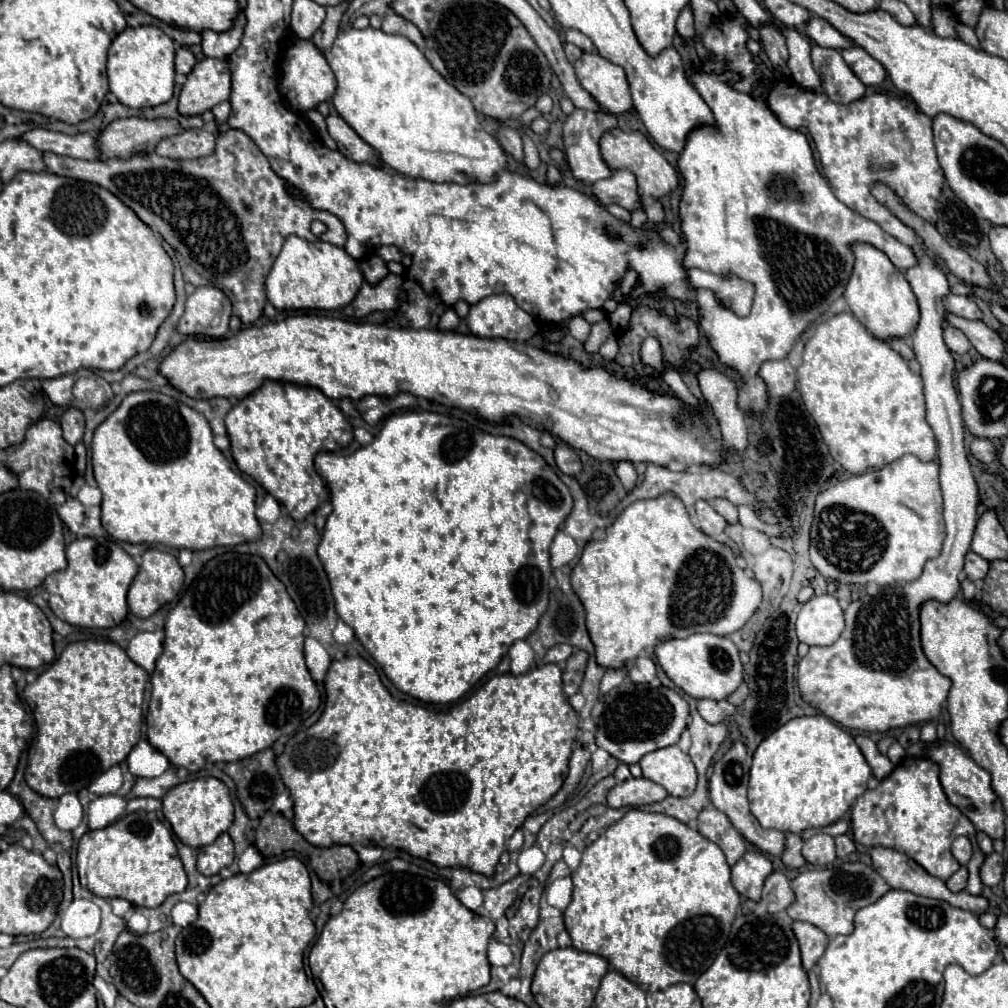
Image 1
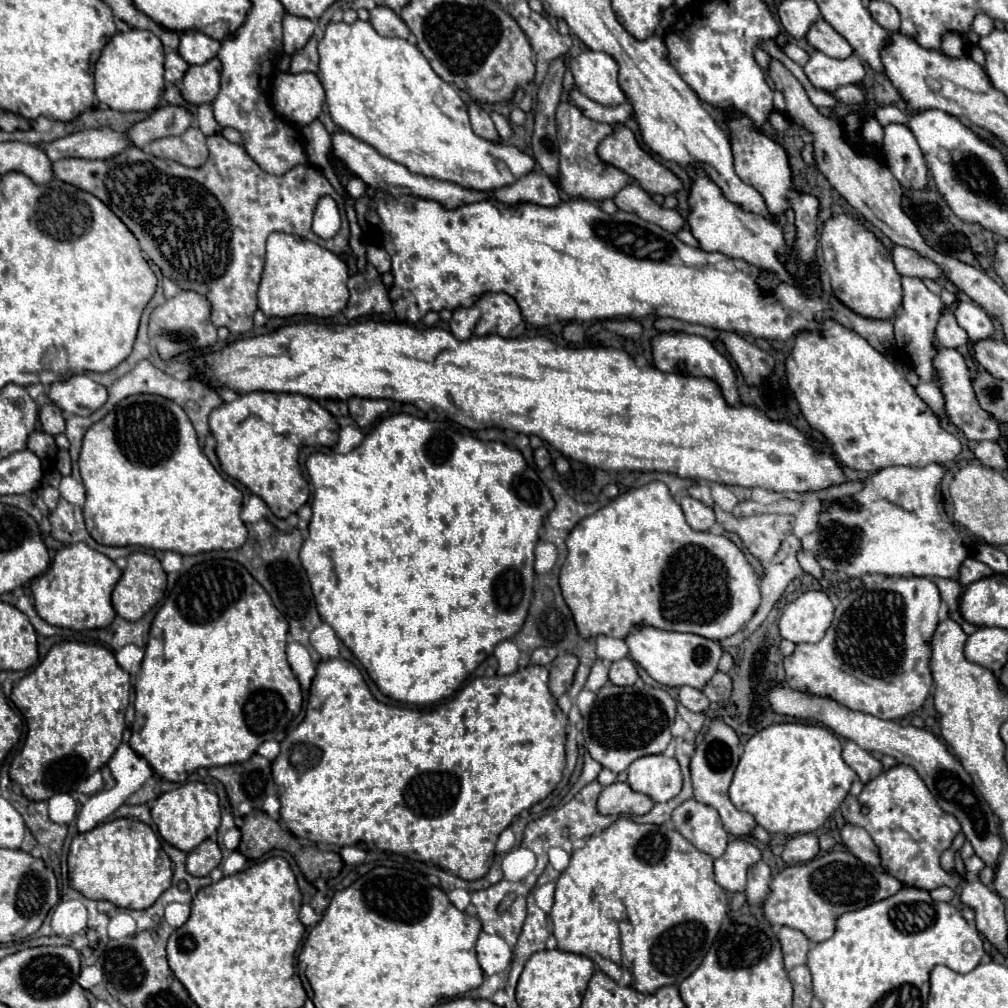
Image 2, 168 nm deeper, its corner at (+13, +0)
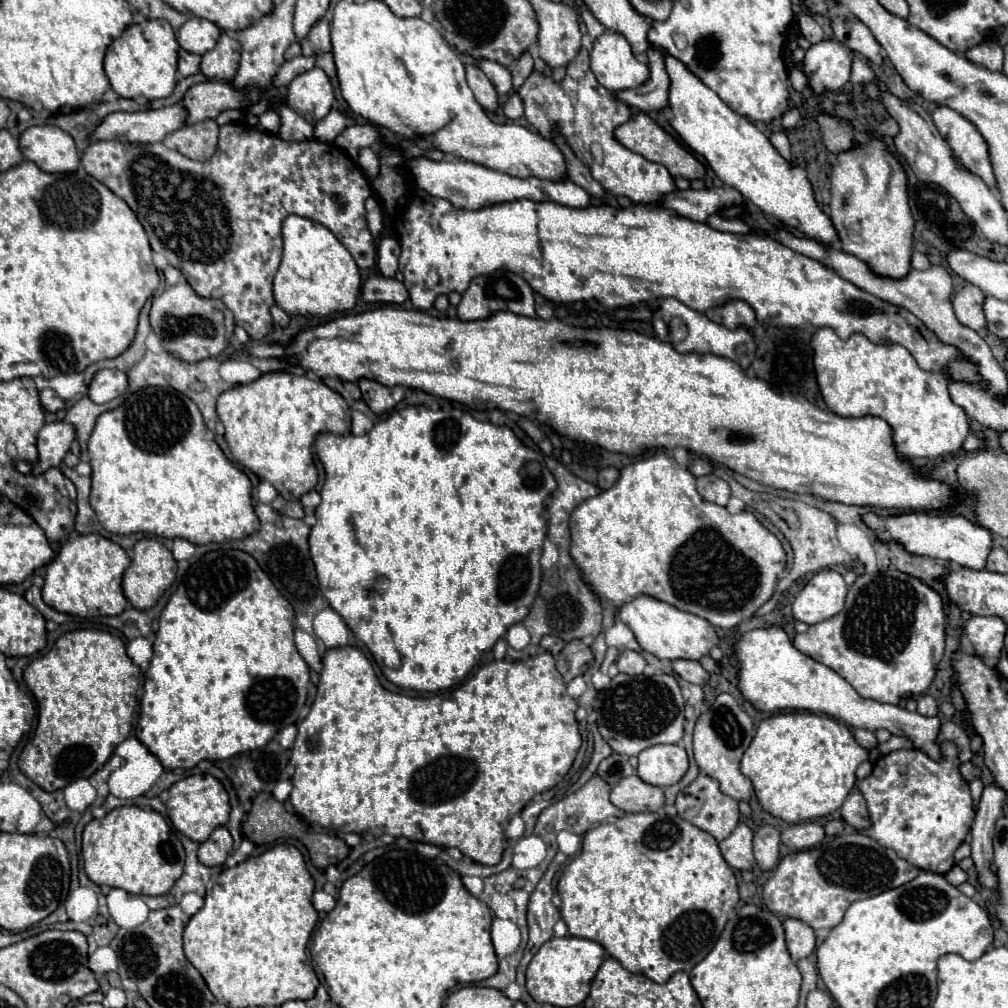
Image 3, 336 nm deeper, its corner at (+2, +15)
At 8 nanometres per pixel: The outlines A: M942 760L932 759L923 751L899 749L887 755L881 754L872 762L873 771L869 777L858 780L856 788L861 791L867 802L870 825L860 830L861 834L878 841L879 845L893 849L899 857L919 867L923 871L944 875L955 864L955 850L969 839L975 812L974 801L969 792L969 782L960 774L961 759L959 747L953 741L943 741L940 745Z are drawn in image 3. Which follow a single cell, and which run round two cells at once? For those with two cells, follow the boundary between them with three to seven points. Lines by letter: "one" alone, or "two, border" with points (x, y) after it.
A: one

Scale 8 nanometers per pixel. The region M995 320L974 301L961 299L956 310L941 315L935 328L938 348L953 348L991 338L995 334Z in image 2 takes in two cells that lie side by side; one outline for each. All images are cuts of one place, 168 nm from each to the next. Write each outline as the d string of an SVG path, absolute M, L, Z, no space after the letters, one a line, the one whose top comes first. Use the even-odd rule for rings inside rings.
M961 299L953 313L956 323L968 334L970 343L994 336L994 318L974 301Z
M948 311L941 315L935 328L935 344L938 348L953 348L968 345L970 341L965 330L956 323L953 311Z

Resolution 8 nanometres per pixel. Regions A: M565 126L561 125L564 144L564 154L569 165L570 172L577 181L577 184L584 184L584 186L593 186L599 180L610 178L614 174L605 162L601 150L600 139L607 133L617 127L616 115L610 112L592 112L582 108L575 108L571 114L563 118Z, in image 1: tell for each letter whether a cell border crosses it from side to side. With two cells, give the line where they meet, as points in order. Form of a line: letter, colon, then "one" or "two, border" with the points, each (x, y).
A: one

